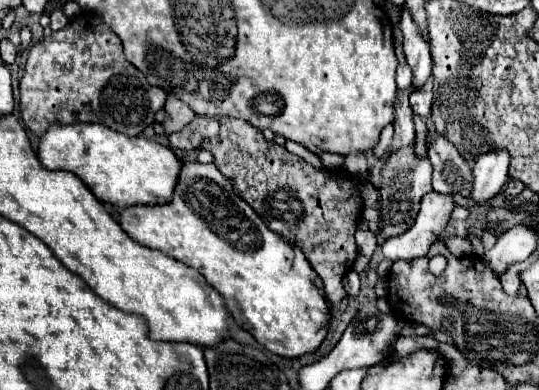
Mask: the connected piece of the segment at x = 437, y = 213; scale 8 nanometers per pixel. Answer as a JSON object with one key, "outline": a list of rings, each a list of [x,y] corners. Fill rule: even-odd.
{"outline":[[[429,192],[421,200],[419,216],[415,218],[415,224],[395,238],[387,238],[383,244],[383,254],[389,260],[413,260],[419,256],[425,256],[431,248],[431,244],[439,238],[439,234],[445,230],[447,222],[451,220],[451,212],[455,208],[455,200],[451,194],[439,194]]]}

